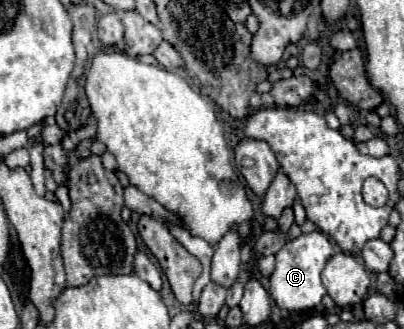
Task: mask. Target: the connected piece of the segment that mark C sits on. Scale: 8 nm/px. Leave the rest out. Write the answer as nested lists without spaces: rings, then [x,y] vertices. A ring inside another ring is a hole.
[[[315,230],[311,234],[301,234],[295,240],[285,242],[285,246],[275,254],[277,264],[271,274],[271,298],[277,302],[279,308],[285,310],[307,310],[321,302],[321,298],[327,294],[325,286],[321,284],[321,270],[325,268],[327,260],[335,254],[333,244],[329,238]]]

